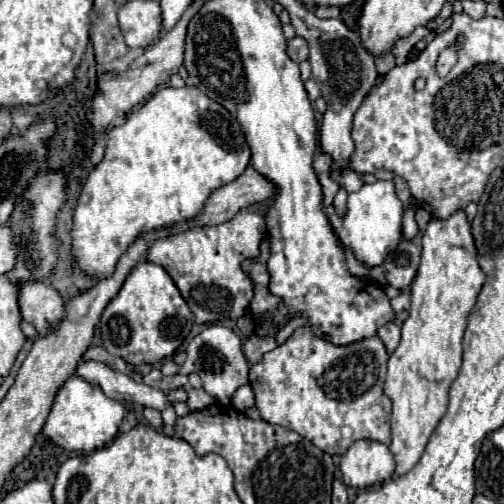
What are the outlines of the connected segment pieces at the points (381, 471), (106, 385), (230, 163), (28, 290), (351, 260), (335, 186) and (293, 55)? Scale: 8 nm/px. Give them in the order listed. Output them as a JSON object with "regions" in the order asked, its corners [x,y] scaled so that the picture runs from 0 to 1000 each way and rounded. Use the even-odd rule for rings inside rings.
{"regions":[[[[722,871],[698,879],[675,915],[683,958],[706,970],[770,954],[782,942],[782,931],[786,919],[774,887]]],[[[163,716],[155,724],[155,744],[179,760],[198,764],[202,776],[230,796],[270,796],[286,808],[302,808],[317,815],[341,796],[369,796],[365,772],[349,772],[337,784],[329,784],[306,768],[294,768],[290,760],[266,760],[266,752],[254,748],[250,740],[226,736],[194,716]]],[[[385,169],[313,177],[290,208],[258,224],[242,248],[218,256],[210,308],[175,347],[143,446],[143,502],[159,534],[190,550],[222,546],[238,506],[278,462],[389,431],[413,387],[425,375],[460,363],[480,347],[492,323],[496,292],[476,260],[476,244],[437,204],[421,200]]],[[[44,558],[36,573],[36,609],[48,637],[60,637],[79,665],[91,665],[119,633],[127,597],[111,573],[87,558]]],[[[687,494],[687,518],[690,518],[690,534],[694,534],[698,546],[706,546],[706,550],[730,550],[734,534],[706,514],[706,506],[702,506],[698,494]]],[[[631,347],[635,363],[639,363],[639,379],[643,379],[643,403],[647,407],[659,407],[659,395],[663,387],[675,379],[675,363],[667,363],[659,355],[659,347]]],[[[599,73],[575,77],[575,81],[571,81],[571,109],[575,109],[575,117],[587,121],[587,125],[611,117],[611,85],[607,85],[607,77],[599,77]]]]}

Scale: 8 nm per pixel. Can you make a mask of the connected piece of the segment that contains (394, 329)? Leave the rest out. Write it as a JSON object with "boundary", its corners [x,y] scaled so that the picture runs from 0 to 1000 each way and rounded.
{"boundary":[[[778,637],[778,641],[770,641],[766,649],[754,649],[754,653],[750,653],[750,669],[758,673],[770,704],[778,704],[778,696],[782,696],[782,692],[790,688],[790,681],[794,681],[794,649]]]}

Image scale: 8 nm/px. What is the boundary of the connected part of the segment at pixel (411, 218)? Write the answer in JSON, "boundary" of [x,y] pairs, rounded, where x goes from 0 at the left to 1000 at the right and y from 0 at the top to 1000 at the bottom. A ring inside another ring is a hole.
{"boundary":[[[815,399],[812,413],[802,419],[798,438],[800,472],[813,476],[821,472],[829,460],[831,452],[823,437],[823,407],[821,401]]]}

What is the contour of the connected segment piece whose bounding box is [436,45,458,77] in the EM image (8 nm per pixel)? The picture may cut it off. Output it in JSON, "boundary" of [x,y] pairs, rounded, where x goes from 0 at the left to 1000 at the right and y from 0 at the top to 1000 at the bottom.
{"boundary":[[[905,89],[905,93],[889,93],[889,97],[877,101],[877,109],[869,113],[865,141],[869,141],[873,153],[881,153],[881,149],[901,133],[901,125],[905,125],[905,97],[909,97],[909,89]]]}

